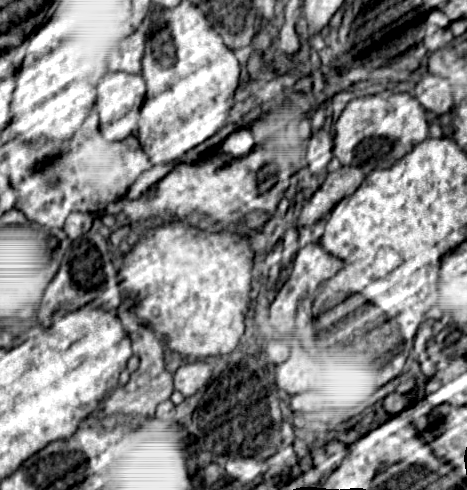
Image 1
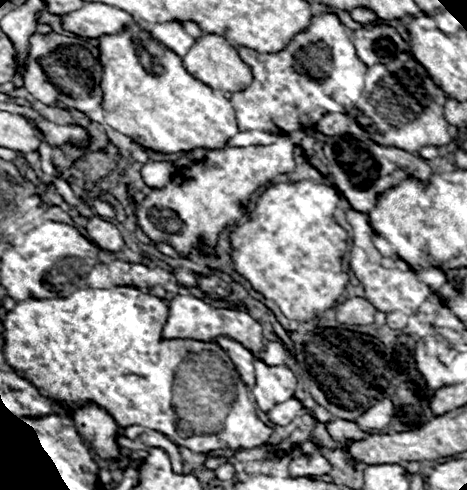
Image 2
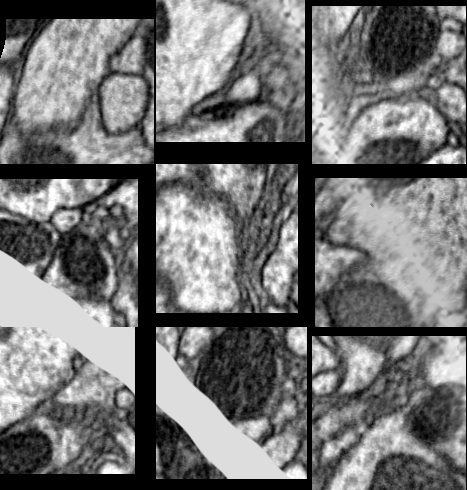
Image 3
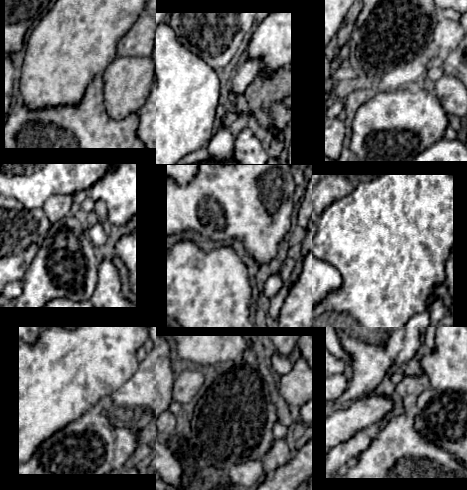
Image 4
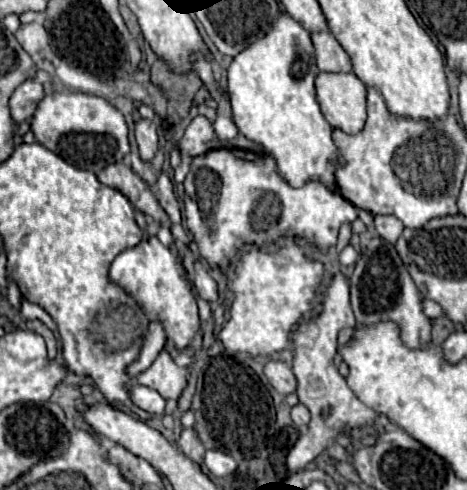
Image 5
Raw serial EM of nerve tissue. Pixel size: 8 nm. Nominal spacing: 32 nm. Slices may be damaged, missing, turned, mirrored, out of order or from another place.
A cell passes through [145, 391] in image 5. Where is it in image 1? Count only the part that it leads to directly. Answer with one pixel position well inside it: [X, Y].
[303, 402]

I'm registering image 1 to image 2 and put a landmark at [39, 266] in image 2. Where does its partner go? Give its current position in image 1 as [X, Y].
[388, 127]

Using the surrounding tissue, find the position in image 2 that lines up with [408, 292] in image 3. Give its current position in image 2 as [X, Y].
[164, 398]

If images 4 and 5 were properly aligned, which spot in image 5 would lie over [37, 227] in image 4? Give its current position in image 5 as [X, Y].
[408, 247]

